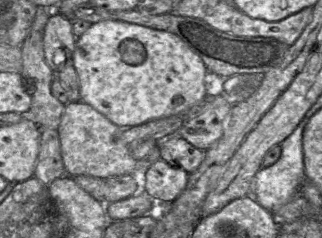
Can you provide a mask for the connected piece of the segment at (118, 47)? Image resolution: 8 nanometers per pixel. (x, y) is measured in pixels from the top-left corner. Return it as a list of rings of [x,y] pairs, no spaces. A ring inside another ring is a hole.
[[[103,20],[94,23],[83,35],[76,39],[73,64],[79,77],[81,101],[93,107],[119,128],[132,128],[152,120],[181,115],[200,104],[207,97],[205,77],[208,70],[201,58],[179,37],[165,31],[150,29],[118,20]]]

